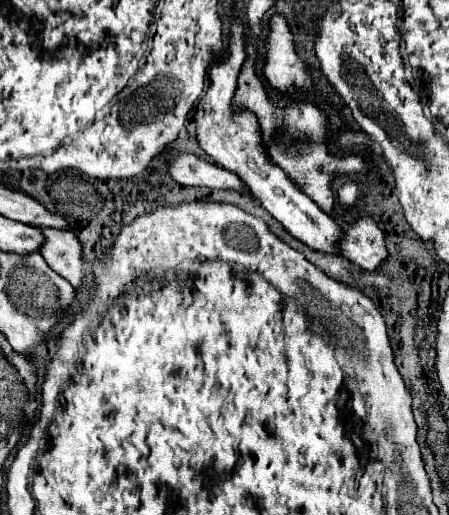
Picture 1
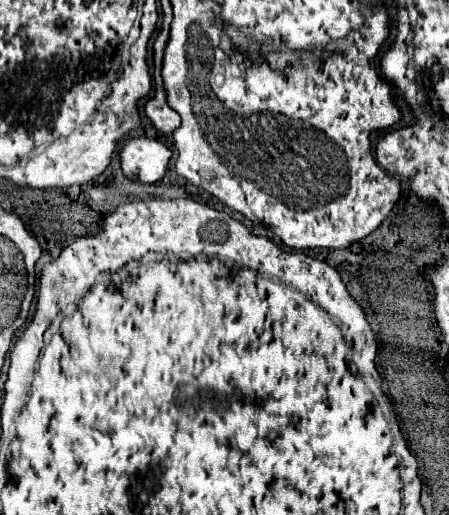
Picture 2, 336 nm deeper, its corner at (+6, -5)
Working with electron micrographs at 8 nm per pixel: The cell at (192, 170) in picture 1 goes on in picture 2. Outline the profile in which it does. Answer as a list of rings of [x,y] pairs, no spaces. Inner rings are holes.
[[[139,136],[127,142],[121,150],[121,168],[127,178],[153,184],[167,174],[173,152],[151,138]]]

